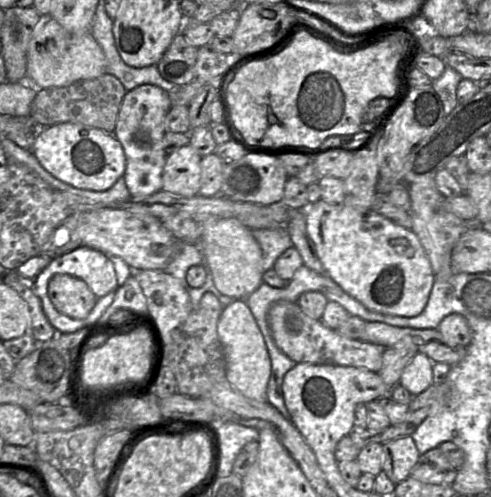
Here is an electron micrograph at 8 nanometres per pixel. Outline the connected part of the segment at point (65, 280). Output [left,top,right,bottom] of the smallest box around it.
[48,274,98,319]

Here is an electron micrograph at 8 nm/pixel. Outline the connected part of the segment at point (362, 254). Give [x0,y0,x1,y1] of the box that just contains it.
[302,199,435,317]

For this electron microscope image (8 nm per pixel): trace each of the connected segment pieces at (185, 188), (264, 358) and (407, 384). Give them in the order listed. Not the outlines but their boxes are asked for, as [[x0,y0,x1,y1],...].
[[161,144,201,197],[217,299,271,402],[400,353,433,395]]

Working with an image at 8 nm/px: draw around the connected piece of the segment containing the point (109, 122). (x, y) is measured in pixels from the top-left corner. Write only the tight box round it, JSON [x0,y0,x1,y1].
[30,72,127,133]

